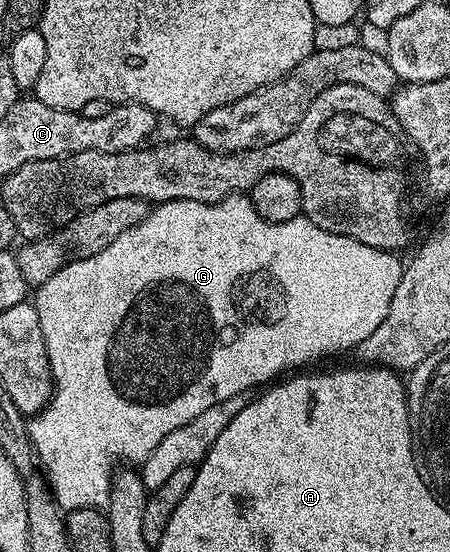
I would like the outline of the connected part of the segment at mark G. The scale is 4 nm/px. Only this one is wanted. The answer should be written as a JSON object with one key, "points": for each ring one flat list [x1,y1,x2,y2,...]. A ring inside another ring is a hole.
{"points":[[244,193,228,195,217,203,171,199,169,203,153,206,145,219,126,229,126,233,114,237,114,241,110,241,102,253,94,253,85,259,73,258,54,273,56,279,64,283,64,303,68,303,68,307,136,307,136,319,44,319,41,329,54,390,47,407,39,412,40,431,36,431,35,443,44,447,42,459,52,463,51,469,56,471,56,475,68,475,68,479,76,479,76,503,92,503,97,509,107,508,116,459,147,459,158,441,166,437,166,433,182,429,182,425,206,413,210,405,235,395,244,395,247,387,259,388,275,380,283,367,296,369,301,366,299,363,303,359,312,359,315,355,332,355,335,351,348,351,351,347,352,350,359,348,360,343,366,341,366,337,370,337,378,325,382,325,390,309,394,289,398,289,398,281,404,272,402,263,396,257,391,251,371,247,345,235,330,233,306,217,281,223,266,221,252,204,251,198],[84,479,100,479,100,483,84,483]]}

